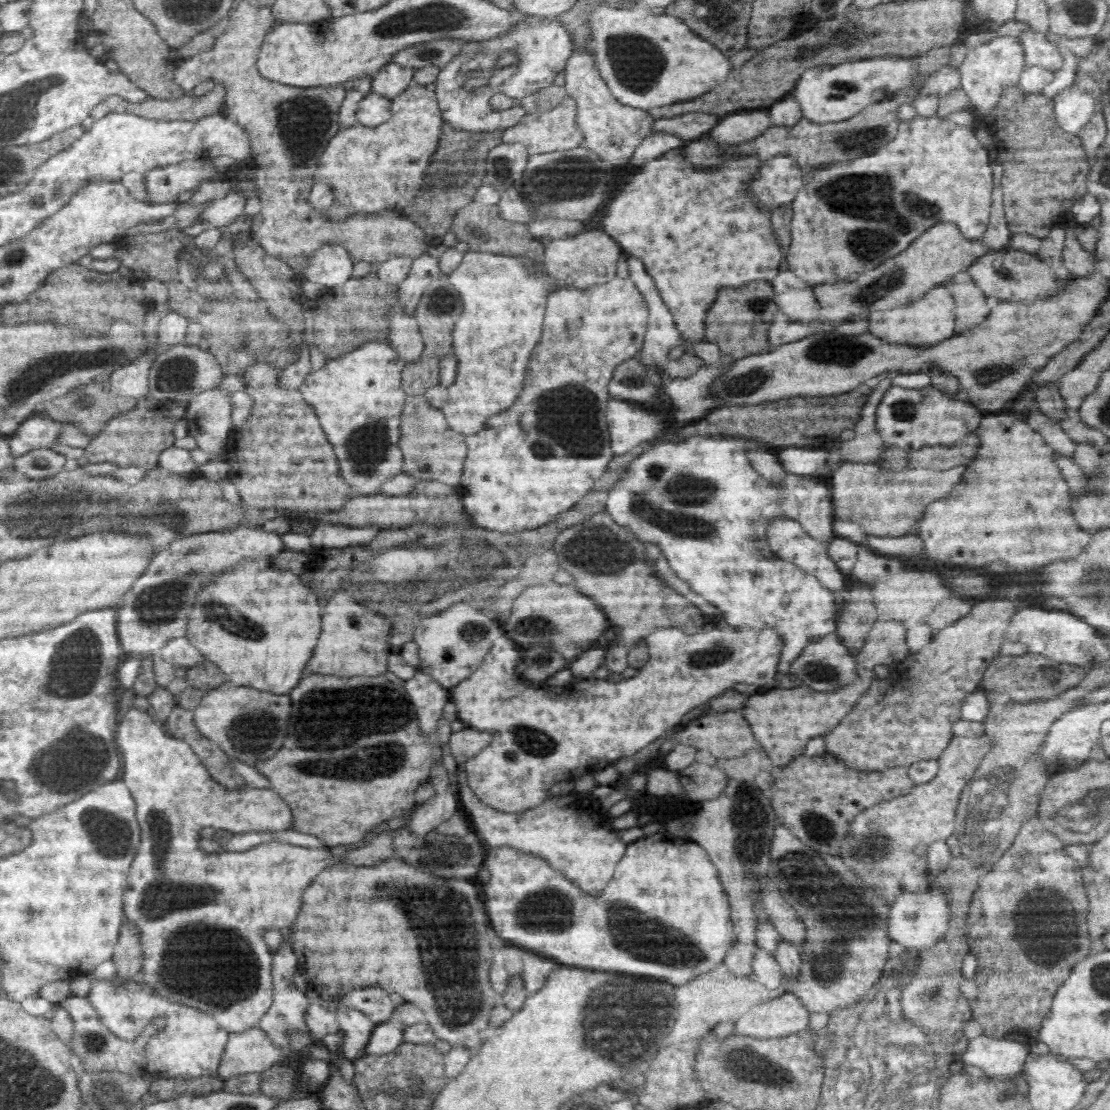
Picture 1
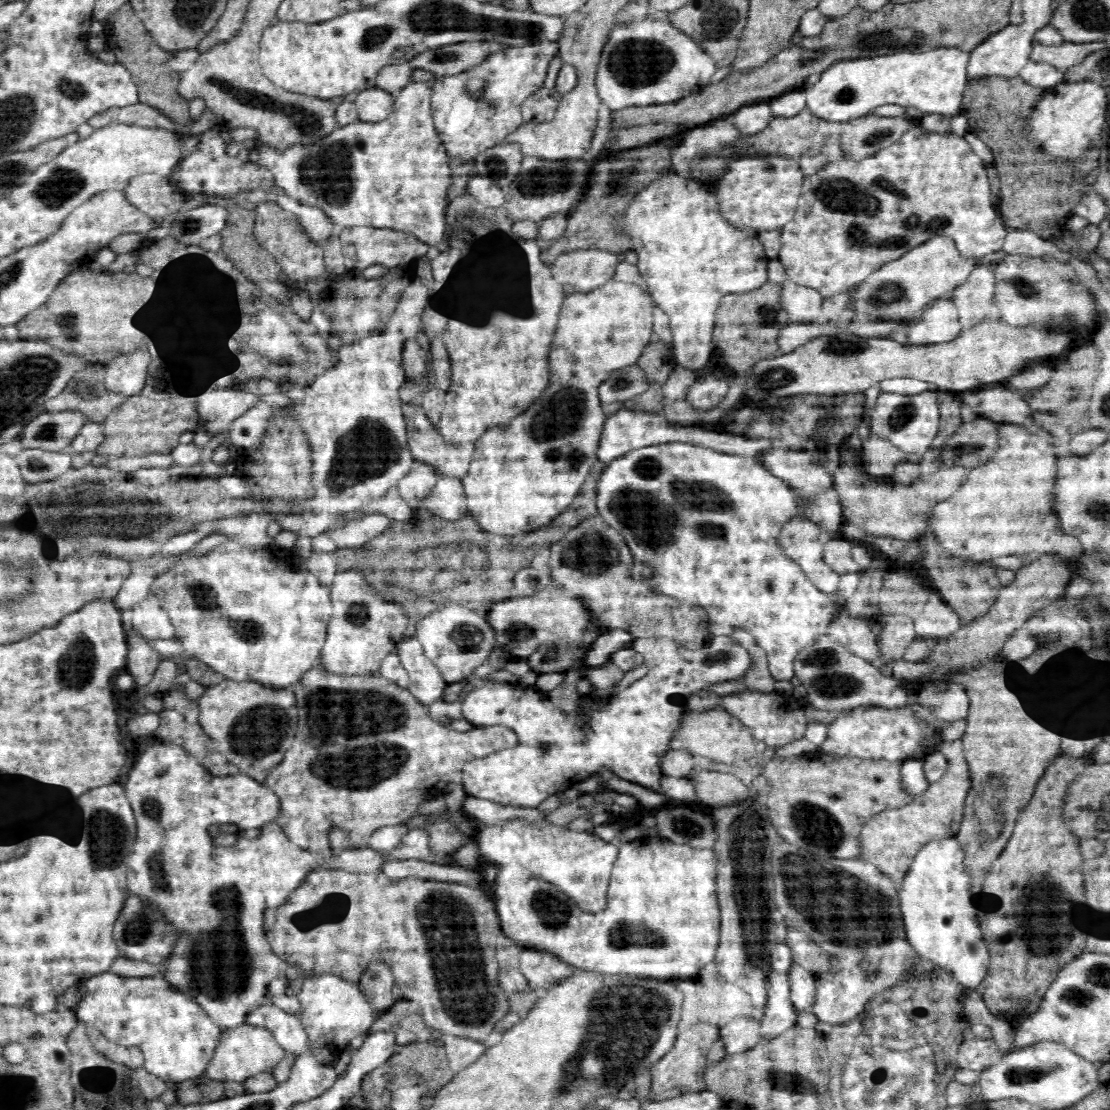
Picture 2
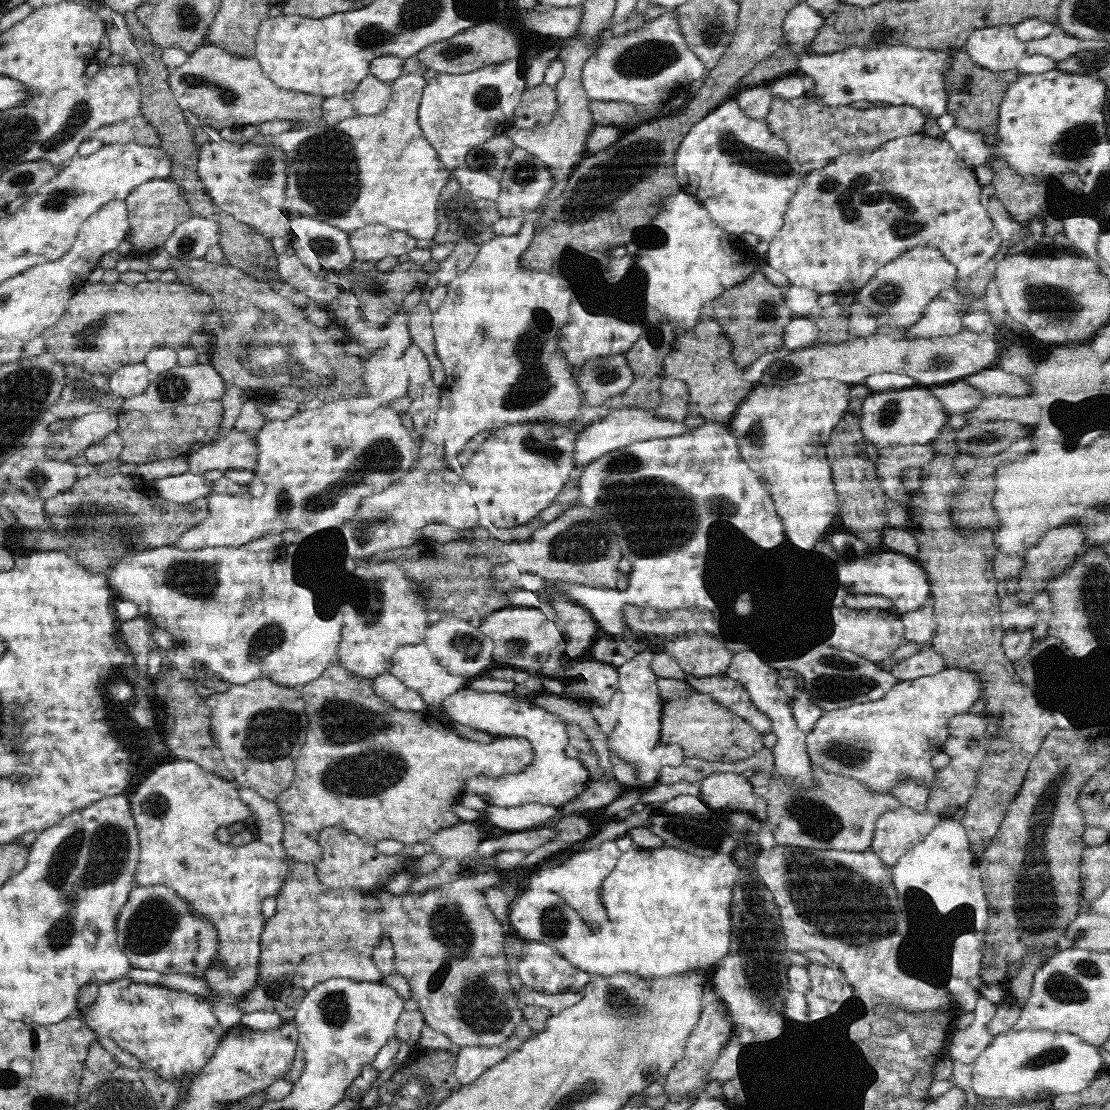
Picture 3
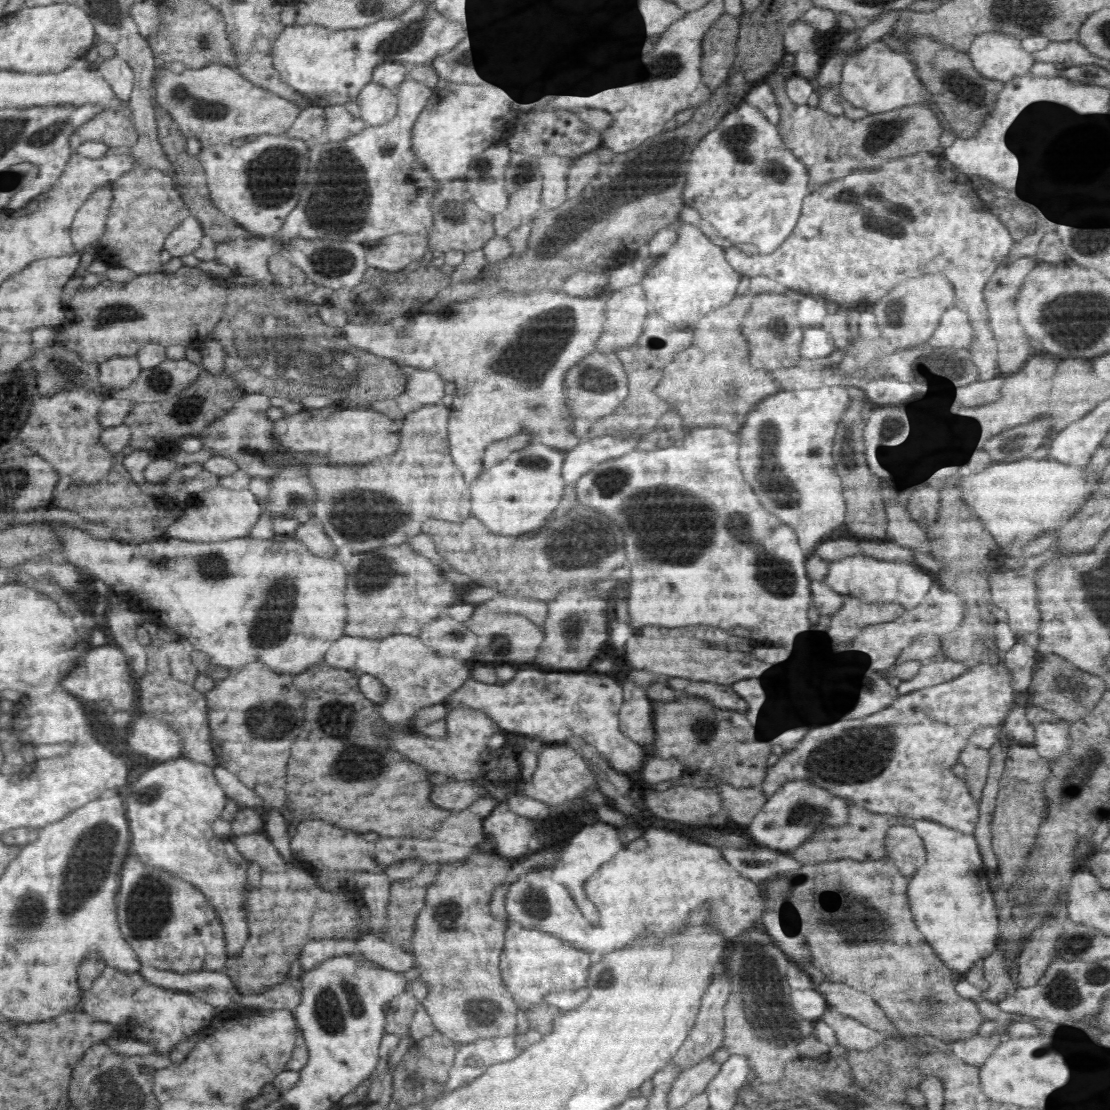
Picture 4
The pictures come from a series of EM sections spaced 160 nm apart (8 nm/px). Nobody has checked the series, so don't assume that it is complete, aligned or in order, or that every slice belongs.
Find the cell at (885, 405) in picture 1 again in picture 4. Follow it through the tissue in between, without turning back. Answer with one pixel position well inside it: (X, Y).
(895, 436)

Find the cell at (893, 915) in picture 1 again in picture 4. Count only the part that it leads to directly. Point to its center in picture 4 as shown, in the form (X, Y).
(950, 895)

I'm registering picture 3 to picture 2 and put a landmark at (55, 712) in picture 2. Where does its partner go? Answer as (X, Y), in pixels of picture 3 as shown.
(61, 720)

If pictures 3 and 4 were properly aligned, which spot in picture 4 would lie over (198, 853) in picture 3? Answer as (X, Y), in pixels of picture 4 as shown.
(192, 845)

